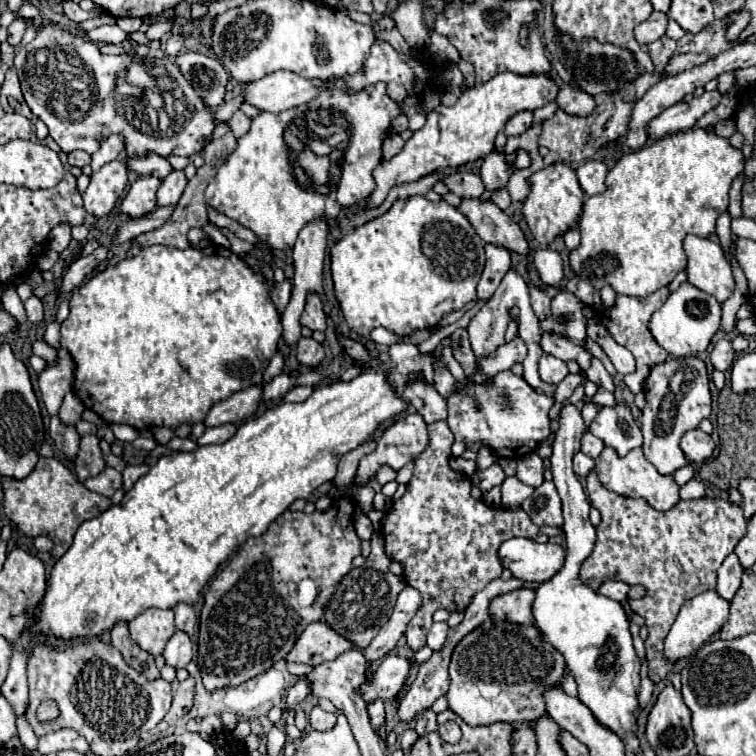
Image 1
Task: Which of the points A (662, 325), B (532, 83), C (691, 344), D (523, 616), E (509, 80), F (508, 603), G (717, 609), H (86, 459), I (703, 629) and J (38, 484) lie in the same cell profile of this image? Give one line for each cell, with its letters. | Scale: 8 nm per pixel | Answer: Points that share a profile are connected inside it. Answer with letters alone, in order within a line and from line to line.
A C
B E
D F
G I
H
J

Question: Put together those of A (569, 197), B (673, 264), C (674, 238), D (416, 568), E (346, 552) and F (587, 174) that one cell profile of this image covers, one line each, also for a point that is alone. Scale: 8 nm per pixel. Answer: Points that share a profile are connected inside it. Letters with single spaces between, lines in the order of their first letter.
A
B C
D
E
F

